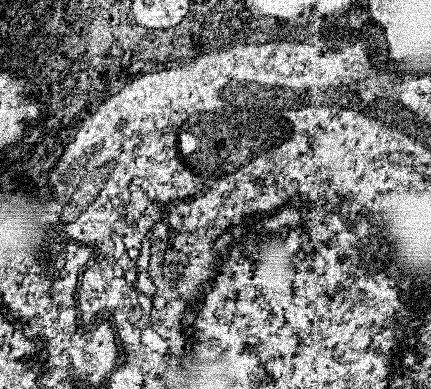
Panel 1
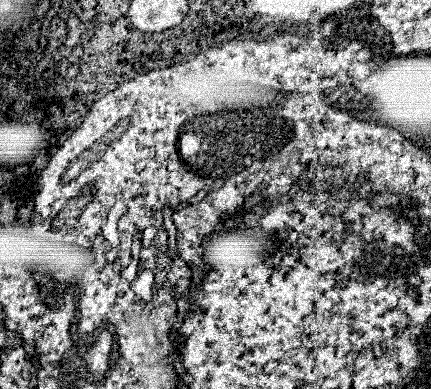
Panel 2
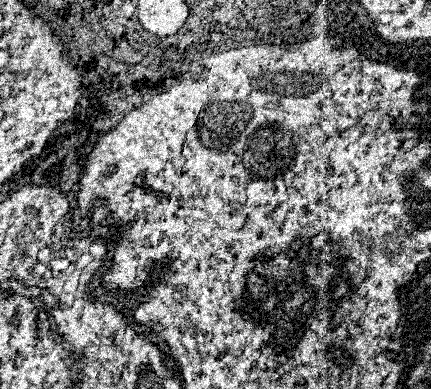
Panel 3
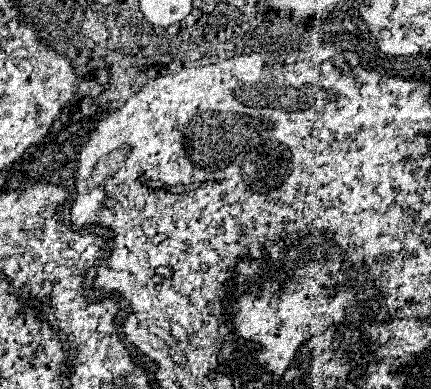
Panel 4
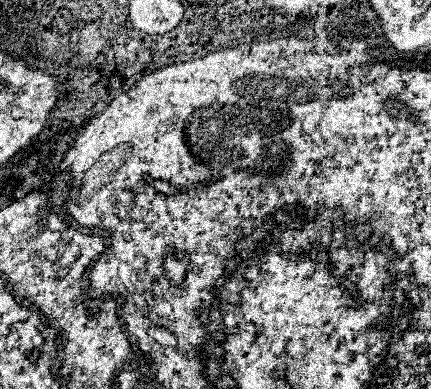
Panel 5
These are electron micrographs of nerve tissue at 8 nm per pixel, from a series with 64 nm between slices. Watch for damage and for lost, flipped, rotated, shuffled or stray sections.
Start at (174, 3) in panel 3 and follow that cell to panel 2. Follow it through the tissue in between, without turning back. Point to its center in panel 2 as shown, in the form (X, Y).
(156, 10)

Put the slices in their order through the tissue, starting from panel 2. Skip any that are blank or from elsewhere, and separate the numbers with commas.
2, 1, 5, 4, 3

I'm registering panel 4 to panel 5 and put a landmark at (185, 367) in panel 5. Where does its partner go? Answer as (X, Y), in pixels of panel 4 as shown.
(179, 374)

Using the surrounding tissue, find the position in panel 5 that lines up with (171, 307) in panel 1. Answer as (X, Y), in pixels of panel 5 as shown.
(177, 300)

